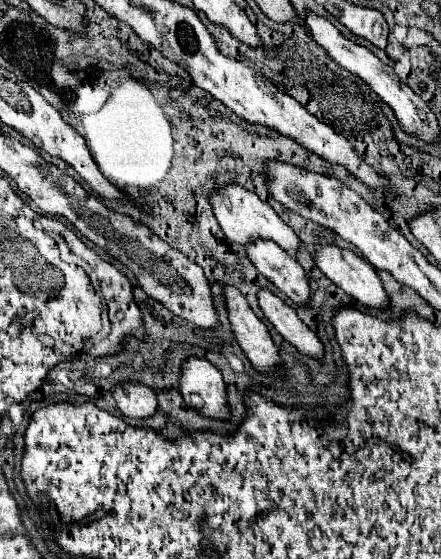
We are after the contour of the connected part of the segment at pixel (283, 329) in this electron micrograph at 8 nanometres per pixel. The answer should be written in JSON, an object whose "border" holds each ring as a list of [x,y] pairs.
{"border":[[[269,289],[259,291],[259,305],[267,319],[275,325],[279,335],[289,341],[297,351],[301,351],[307,357],[313,357],[317,361],[323,359],[323,343],[317,337],[313,329],[309,329],[295,313],[293,307],[283,303],[277,295],[273,295]]]}

